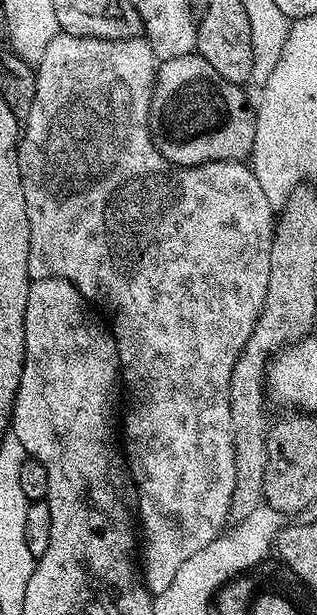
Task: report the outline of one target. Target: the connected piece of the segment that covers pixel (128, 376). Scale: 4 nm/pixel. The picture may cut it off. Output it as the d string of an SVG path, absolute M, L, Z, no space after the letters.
M57 35L53 42L49 42L45 50L45 58L35 68L35 81L37 90L33 94L33 106L29 106L29 118L22 125L21 135L17 141L19 149L19 169L21 170L21 186L25 190L25 214L29 214L29 274L32 280L41 278L65 278L77 286L77 290L96 309L104 308L107 311L106 319L109 321L109 331L115 338L115 345L119 348L119 367L121 369L121 384L125 389L125 411L121 416L121 447L125 453L125 459L131 478L135 482L137 493L137 520L141 525L141 571L143 583L147 585L152 597L160 596L169 586L173 586L173 578L177 578L177 570L193 554L198 554L209 542L213 542L228 527L231 514L231 499L237 482L237 466L235 465L235 447L233 446L233 434L231 433L231 415L229 414L229 378L233 378L233 366L245 350L245 342L249 342L249 334L253 334L253 328L257 326L257 320L265 306L265 294L269 290L269 266L271 265L271 247L275 237L276 209L265 198L265 190L261 190L261 182L257 182L254 172L246 163L233 160L218 160L208 164L197 166L181 166L169 162L157 150L157 146L151 140L151 127L149 126L149 114L151 113L151 99L155 89L155 74L157 71L157 57L146 39L136 38L133 40L106 40L105 38L89 38L88 36L65 36Z

